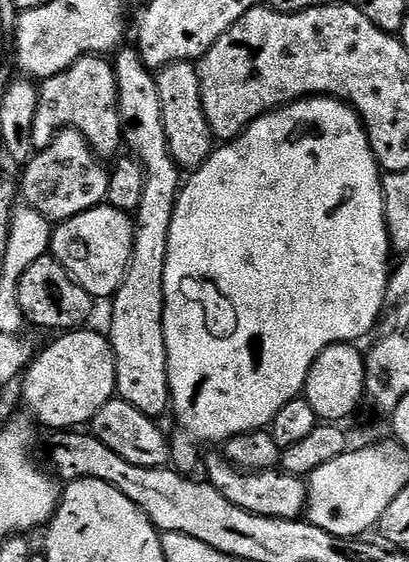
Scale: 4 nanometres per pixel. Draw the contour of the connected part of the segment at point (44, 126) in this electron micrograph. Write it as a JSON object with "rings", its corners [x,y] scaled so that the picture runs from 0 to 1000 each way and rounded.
{"rings":[[[259,100],[203,101],[95,151],[90,212],[81,212],[81,267],[120,262],[147,230],[183,230],[247,283],[279,281],[293,270],[291,258],[296,265],[303,256],[301,214],[291,203],[281,119]]]}

